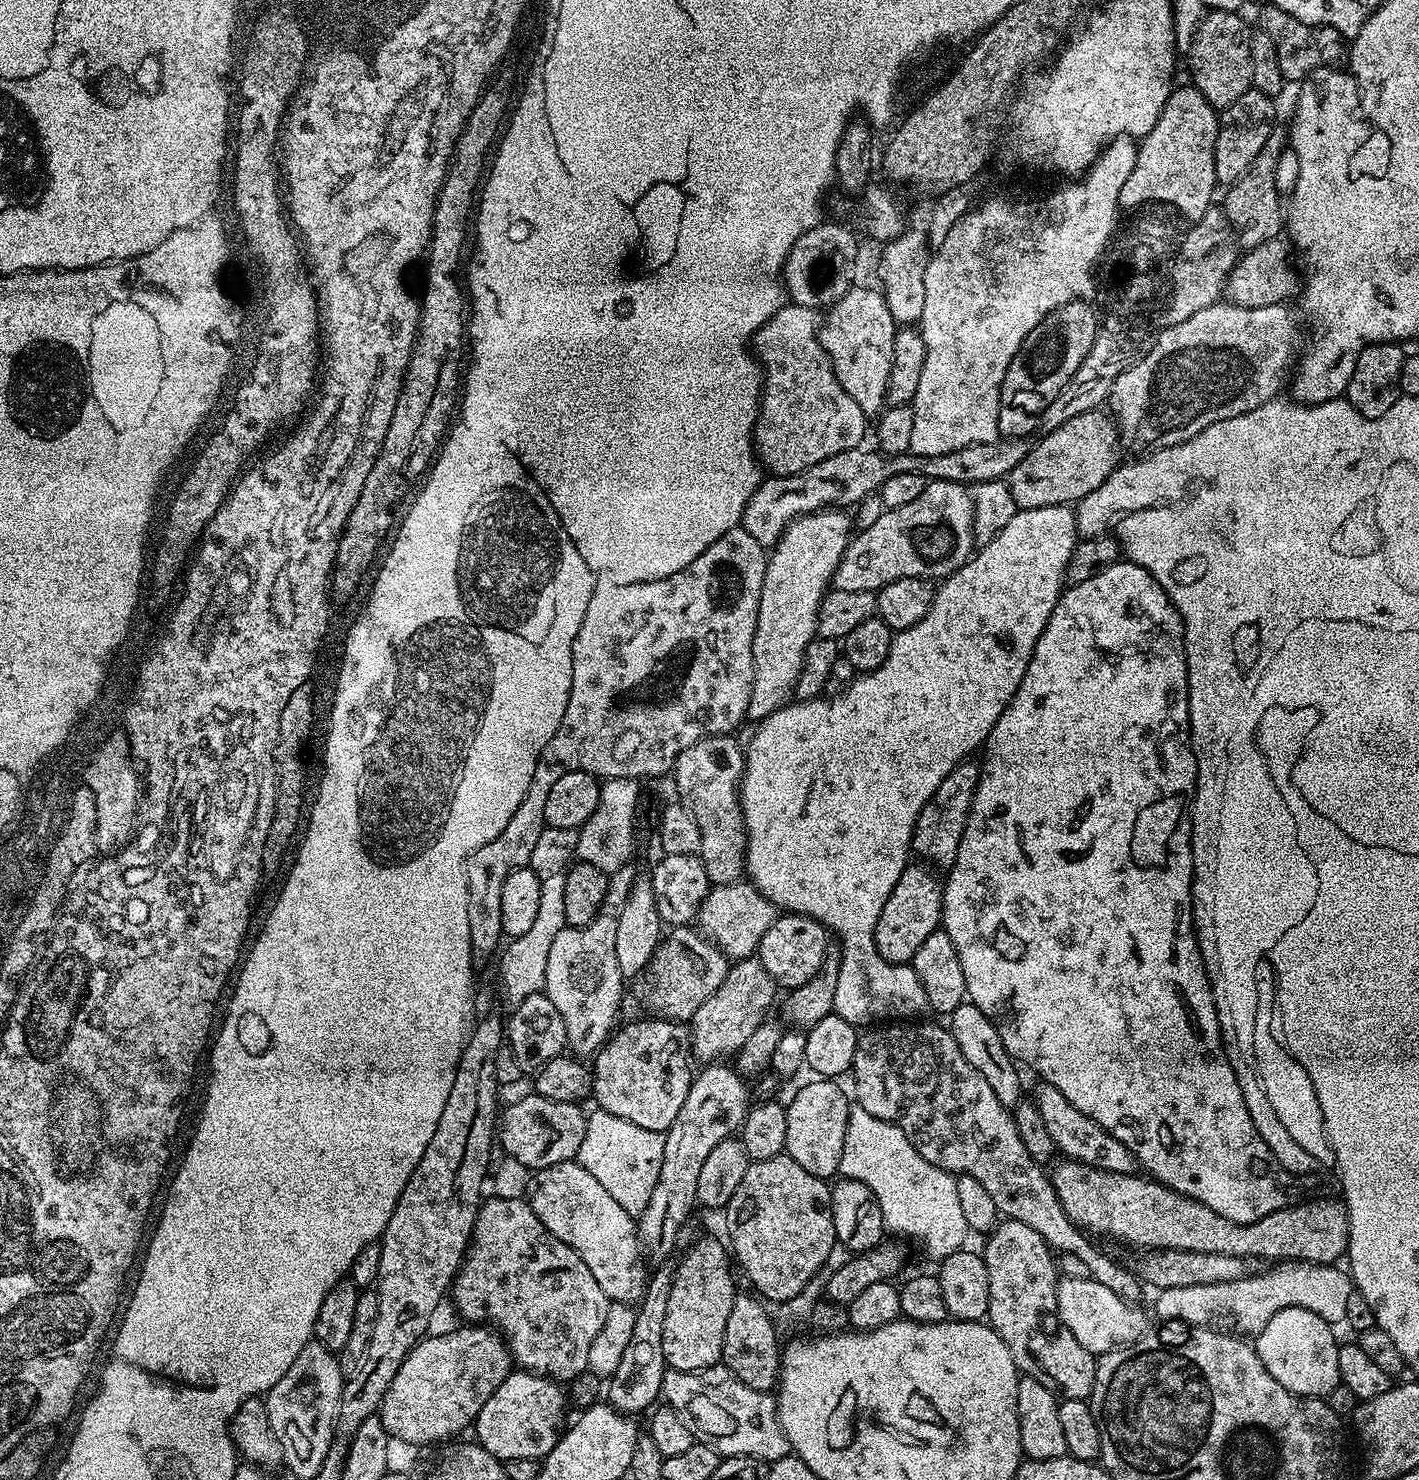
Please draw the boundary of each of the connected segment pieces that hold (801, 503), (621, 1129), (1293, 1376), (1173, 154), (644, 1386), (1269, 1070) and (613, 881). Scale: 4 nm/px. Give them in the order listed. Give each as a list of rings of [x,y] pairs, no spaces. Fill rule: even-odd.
[[[1010,436],[1001,438],[994,442],[974,442],[974,446],[962,446],[962,450],[950,450],[950,454],[941,456],[913,456],[905,455],[885,455],[880,450],[871,452],[868,446],[842,450],[842,454],[834,454],[814,466],[810,466],[805,472],[799,472],[797,476],[777,476],[769,475],[761,479],[758,490],[750,498],[750,502],[744,511],[742,527],[761,544],[765,549],[771,549],[773,544],[778,542],[778,538],[786,530],[786,526],[791,520],[796,520],[803,516],[805,512],[819,512],[821,508],[831,508],[833,506],[848,506],[844,504],[859,505],[867,496],[873,495],[886,482],[888,476],[893,476],[899,472],[918,472],[925,478],[935,478],[937,480],[949,480],[952,483],[960,483],[965,486],[975,486],[984,482],[1003,481],[1026,458],[1026,454],[1032,449],[1033,441],[1022,436]]]
[[[593,1110],[587,1117],[586,1138],[582,1138],[576,1160],[594,1174],[594,1179],[610,1193],[610,1198],[617,1200],[622,1210],[639,1218],[650,1202],[650,1194],[654,1194],[658,1170],[662,1170],[665,1133],[634,1126],[634,1122],[626,1122],[626,1118],[618,1118],[609,1112]]]
[[[1290,1307],[1277,1311],[1265,1328],[1254,1336],[1254,1347],[1262,1366],[1295,1396],[1326,1398],[1340,1385],[1338,1350],[1333,1325],[1308,1309]]]
[[[1194,86],[1173,87],[1158,122],[1139,141],[1136,149],[1135,172],[1124,185],[1123,200],[1135,203],[1149,197],[1159,197],[1159,202],[1169,209],[1177,208],[1186,221],[1195,222],[1213,207],[1212,195],[1218,189],[1214,170],[1214,146],[1220,129],[1217,109]]]
[[[660,1266],[652,1276],[652,1281],[647,1281],[644,1295],[636,1308],[634,1318],[634,1334],[630,1346],[626,1346],[626,1354],[622,1354],[622,1362],[618,1370],[610,1377],[609,1386],[606,1388],[606,1400],[617,1412],[625,1414],[647,1413],[662,1396],[664,1386],[664,1373],[666,1365],[662,1354],[662,1326],[666,1326],[666,1301],[670,1298],[672,1285],[671,1267]],[[608,1392],[608,1396],[607,1396]],[[649,1407],[649,1408],[648,1408]],[[648,1408],[648,1409],[647,1409]]]
[[[1261,1023],[1254,1026],[1254,1054],[1263,1089],[1266,1090],[1271,1106],[1281,1119],[1282,1126],[1286,1127],[1302,1150],[1306,1150],[1315,1158],[1317,1165],[1335,1167],[1336,1155],[1325,1134],[1325,1122],[1321,1106],[1318,1105],[1317,1092],[1306,1070],[1303,1070],[1298,1060],[1289,1054],[1279,1035]]]
[[[635,863],[624,864],[608,878],[606,898],[602,902],[600,912],[586,926],[581,928],[565,927],[558,934],[554,934],[554,942],[550,946],[550,958],[546,958],[546,978],[544,979],[543,993],[554,1002],[558,1014],[562,1014],[562,1022],[566,1022],[566,1038],[568,1048],[577,1057],[588,1058],[600,1051],[604,1041],[613,1031],[616,1014],[619,1012],[620,999],[624,996],[625,976],[618,968],[617,951],[614,950],[614,934],[618,931],[618,914],[626,902],[632,889],[632,883],[638,878]]]

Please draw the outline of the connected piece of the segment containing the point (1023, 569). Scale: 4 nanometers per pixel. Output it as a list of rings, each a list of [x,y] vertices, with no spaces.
[[[1042,506],[1041,508],[1021,508],[995,538],[985,543],[979,551],[969,558],[956,572],[939,581],[935,589],[930,610],[914,626],[895,633],[892,645],[886,654],[886,660],[873,672],[857,675],[847,687],[829,695],[829,700],[797,699],[783,708],[774,710],[767,718],[755,725],[756,733],[752,741],[746,744],[746,763],[744,774],[740,777],[740,809],[744,815],[744,831],[748,833],[746,849],[746,876],[750,883],[774,904],[777,909],[797,916],[809,916],[823,924],[829,933],[838,941],[842,954],[842,966],[838,970],[838,986],[834,990],[835,1015],[846,1018],[846,1022],[857,1026],[872,1026],[877,1022],[903,1021],[905,1018],[916,1018],[919,1012],[929,1011],[926,990],[922,990],[922,982],[918,982],[918,974],[911,963],[891,964],[878,954],[874,934],[878,914],[882,914],[882,906],[886,906],[886,898],[890,898],[890,890],[898,882],[902,870],[910,863],[912,852],[912,835],[916,829],[918,814],[922,814],[922,806],[930,802],[934,790],[942,786],[942,778],[954,770],[954,766],[965,763],[972,751],[979,749],[987,740],[990,730],[994,730],[994,722],[1006,710],[1010,698],[1018,690],[1022,678],[1026,674],[1029,662],[1032,661],[1034,646],[1058,602],[1060,593],[1066,587],[1064,571],[1070,562],[1070,554],[1078,543],[1076,514],[1071,507]]]

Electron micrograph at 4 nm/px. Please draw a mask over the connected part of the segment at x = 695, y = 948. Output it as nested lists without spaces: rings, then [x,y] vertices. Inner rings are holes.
[[[676,926],[663,937],[646,969],[648,989],[644,1000],[649,1013],[661,1020],[691,1021],[692,1015],[722,986],[728,977],[730,961],[712,940],[705,938],[695,927]]]

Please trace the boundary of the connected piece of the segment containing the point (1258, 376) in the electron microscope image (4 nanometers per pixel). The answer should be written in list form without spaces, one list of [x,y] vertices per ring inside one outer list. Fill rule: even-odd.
[[[1217,302],[1191,315],[1186,322],[1162,329],[1153,348],[1133,359],[1128,368],[1118,374],[1108,395],[1106,404],[1112,407],[1111,415],[1118,421],[1121,445],[1127,451],[1129,448],[1136,452],[1132,454],[1155,452],[1158,448],[1194,438],[1194,434],[1222,418],[1234,418],[1238,414],[1258,410],[1258,406],[1277,399],[1301,347],[1297,313],[1293,312],[1284,304],[1247,308]]]

